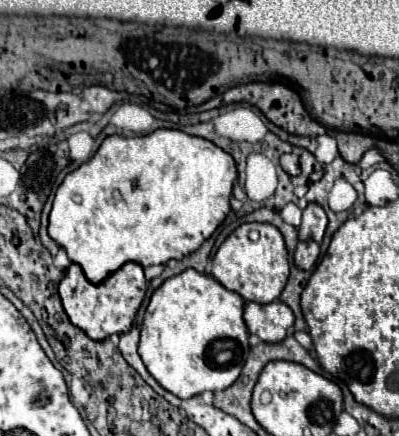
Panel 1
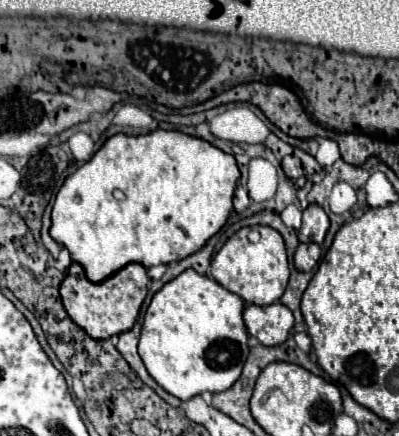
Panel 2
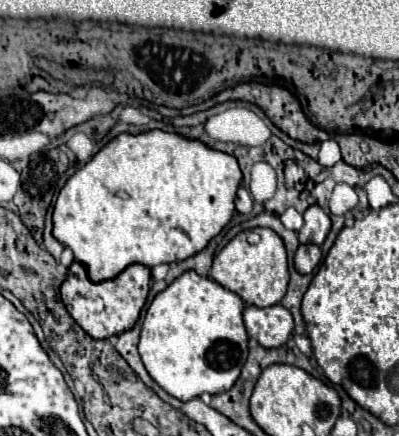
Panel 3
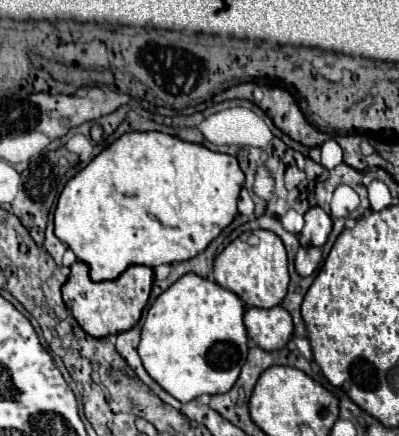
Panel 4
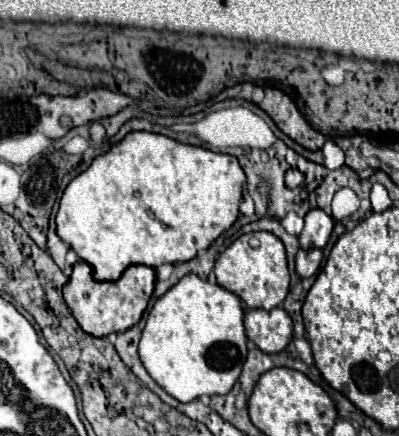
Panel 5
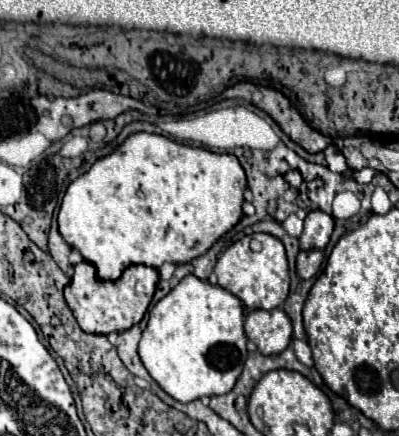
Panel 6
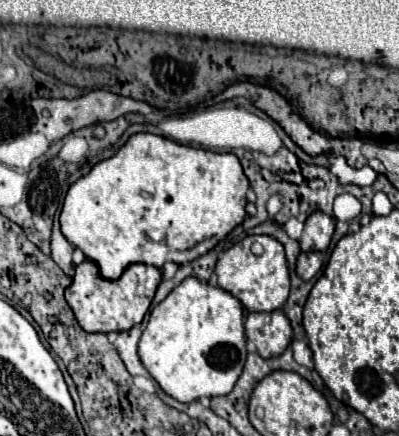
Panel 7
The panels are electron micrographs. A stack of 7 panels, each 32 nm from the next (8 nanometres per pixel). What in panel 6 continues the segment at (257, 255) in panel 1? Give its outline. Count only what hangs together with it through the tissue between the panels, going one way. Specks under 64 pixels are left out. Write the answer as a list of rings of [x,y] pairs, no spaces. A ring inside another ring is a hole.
[[[256,233],[234,242],[218,258],[214,272],[218,276],[218,286],[240,298],[248,310],[272,310],[278,308],[288,298],[290,276],[288,276],[285,248],[278,238],[270,234]],[[252,239],[262,244],[260,252],[252,252],[250,246]]]

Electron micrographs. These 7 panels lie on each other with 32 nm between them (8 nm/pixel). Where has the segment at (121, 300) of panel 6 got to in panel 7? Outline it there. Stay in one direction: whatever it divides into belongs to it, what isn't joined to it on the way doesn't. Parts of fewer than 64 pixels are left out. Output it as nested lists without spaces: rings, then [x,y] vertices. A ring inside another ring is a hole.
[[[84,260],[76,266],[72,284],[66,288],[66,302],[72,306],[76,320],[86,332],[122,332],[142,322],[160,282],[162,272],[156,266],[132,264],[118,280],[106,280],[92,260]]]

